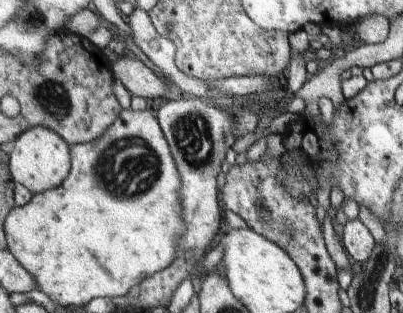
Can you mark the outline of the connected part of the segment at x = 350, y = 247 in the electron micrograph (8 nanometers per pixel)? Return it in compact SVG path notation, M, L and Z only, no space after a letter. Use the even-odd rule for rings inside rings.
M358 219L348 220L342 228L342 245L352 261L366 261L375 246L375 239Z

